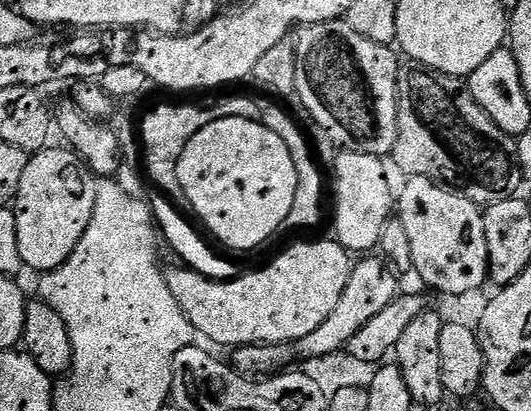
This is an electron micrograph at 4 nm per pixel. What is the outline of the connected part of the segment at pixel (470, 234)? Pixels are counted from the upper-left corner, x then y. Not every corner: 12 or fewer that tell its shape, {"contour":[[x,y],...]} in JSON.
{"contour":[[429,177],[398,193],[412,269],[460,297],[489,280],[481,206]]}

